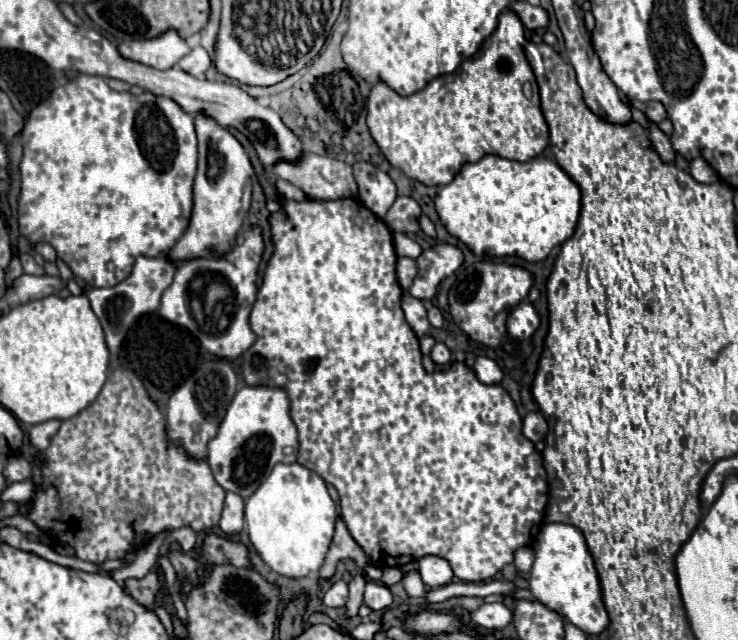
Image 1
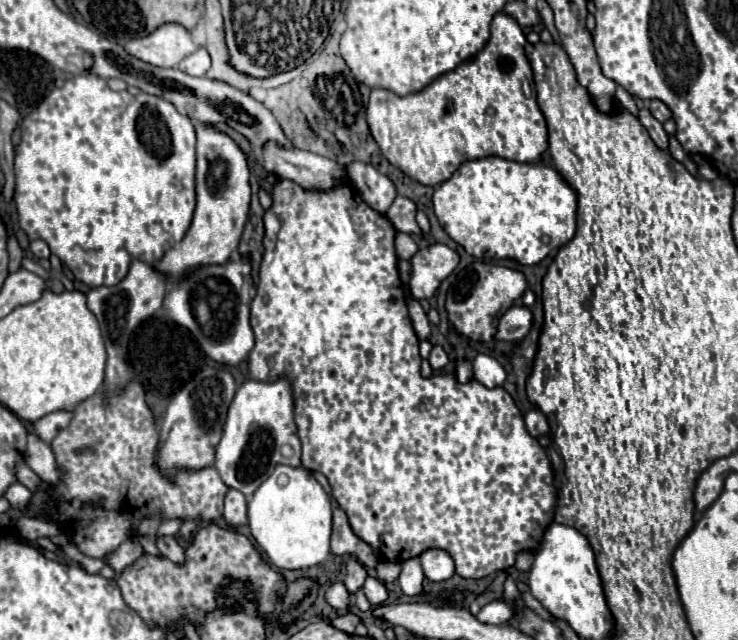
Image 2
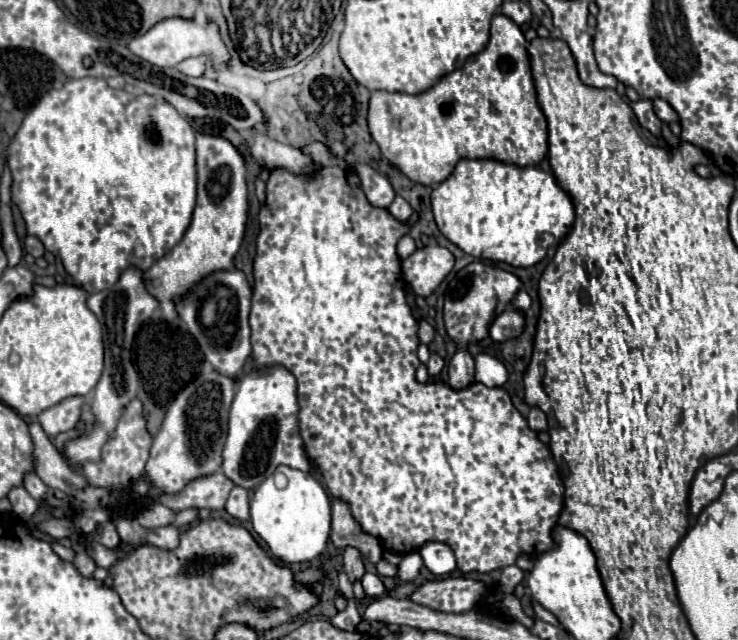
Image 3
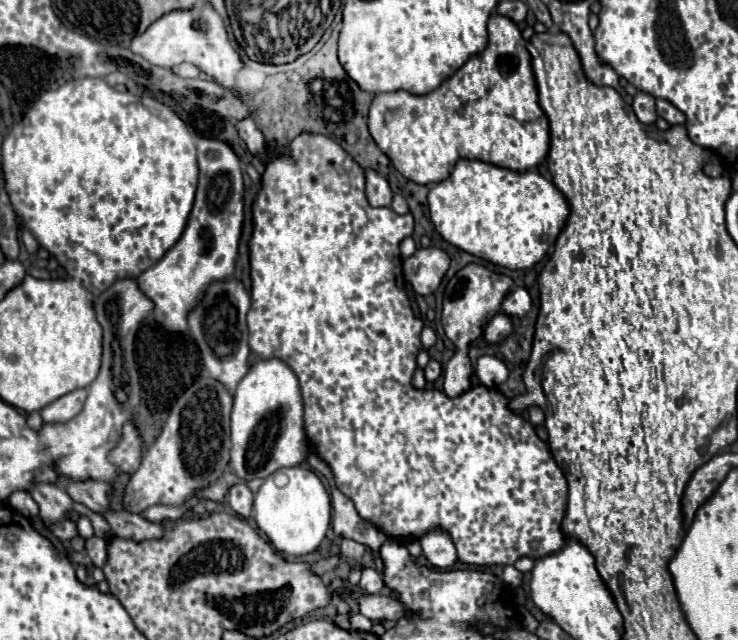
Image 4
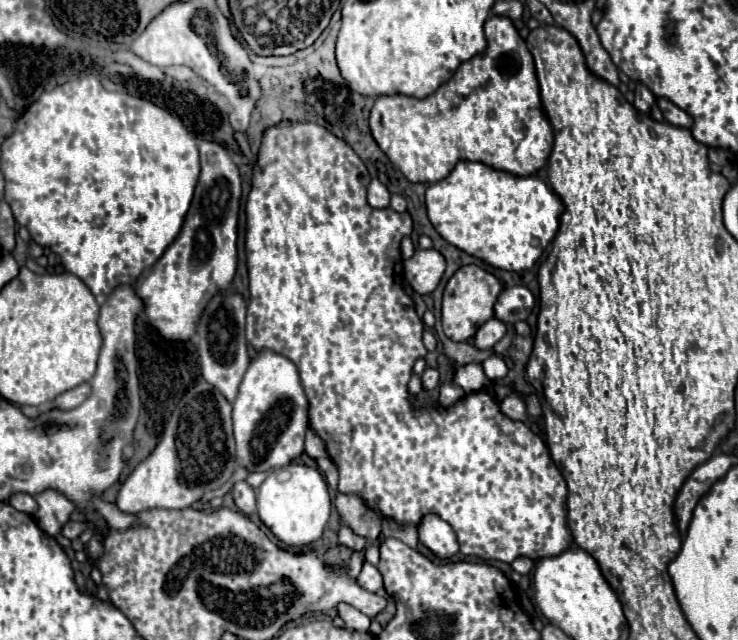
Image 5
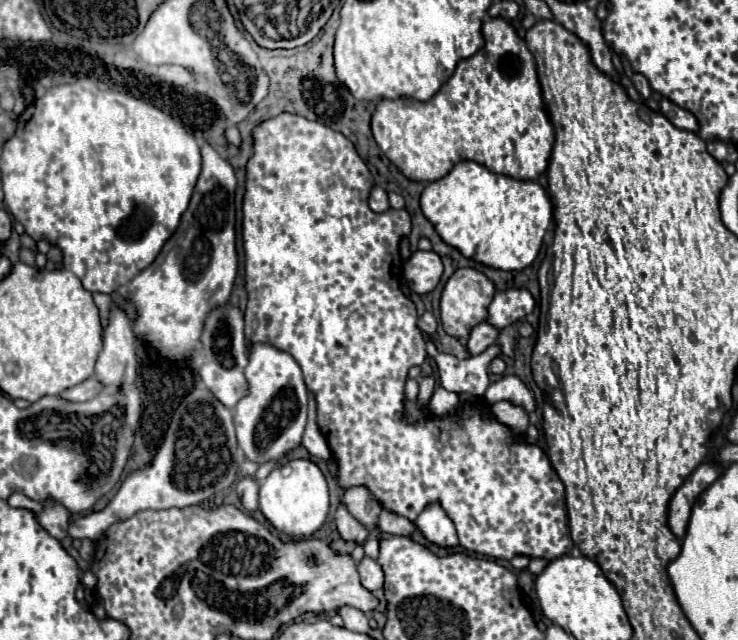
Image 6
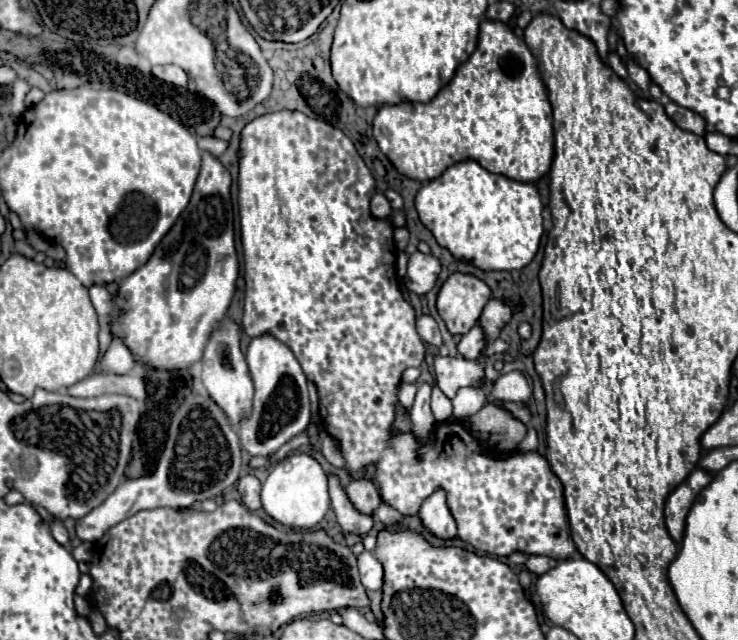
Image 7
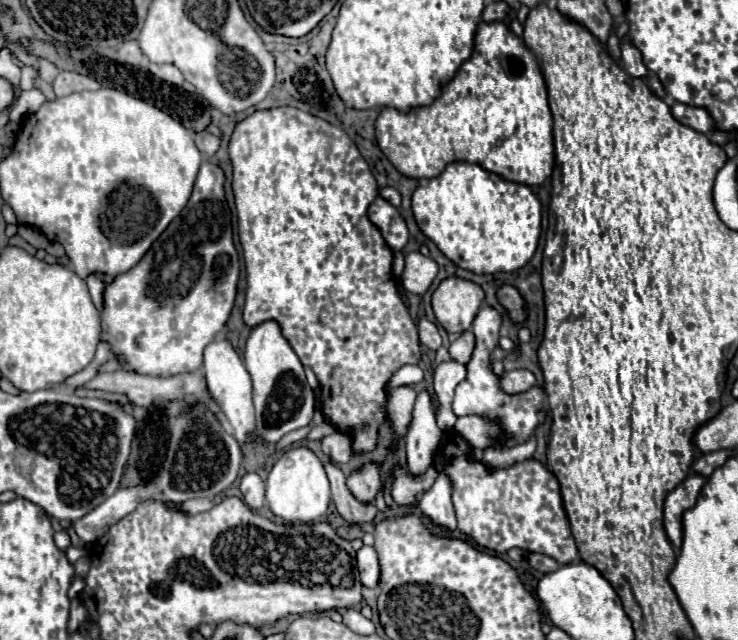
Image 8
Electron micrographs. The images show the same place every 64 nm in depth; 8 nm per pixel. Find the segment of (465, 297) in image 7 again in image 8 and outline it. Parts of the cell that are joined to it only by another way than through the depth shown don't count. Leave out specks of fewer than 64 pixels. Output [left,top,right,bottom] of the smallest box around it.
[432,278,484,332]

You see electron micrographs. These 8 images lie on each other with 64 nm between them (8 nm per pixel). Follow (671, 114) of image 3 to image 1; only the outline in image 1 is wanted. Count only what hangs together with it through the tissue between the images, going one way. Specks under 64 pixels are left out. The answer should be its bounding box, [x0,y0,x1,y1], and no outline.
[644,102,668,122]

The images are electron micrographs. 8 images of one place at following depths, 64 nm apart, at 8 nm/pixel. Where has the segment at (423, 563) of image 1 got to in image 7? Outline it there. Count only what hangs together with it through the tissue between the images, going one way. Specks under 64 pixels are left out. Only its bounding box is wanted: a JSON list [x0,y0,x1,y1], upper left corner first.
[420,488,456,538]

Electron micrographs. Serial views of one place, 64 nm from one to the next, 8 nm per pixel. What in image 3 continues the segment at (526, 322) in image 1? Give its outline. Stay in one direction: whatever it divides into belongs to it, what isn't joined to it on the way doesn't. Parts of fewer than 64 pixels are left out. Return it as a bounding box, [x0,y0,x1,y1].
[490,308,524,342]

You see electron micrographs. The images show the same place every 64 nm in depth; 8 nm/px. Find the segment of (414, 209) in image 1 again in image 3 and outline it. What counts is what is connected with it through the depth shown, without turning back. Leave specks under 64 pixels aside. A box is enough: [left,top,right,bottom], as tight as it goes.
[388,196,412,222]

